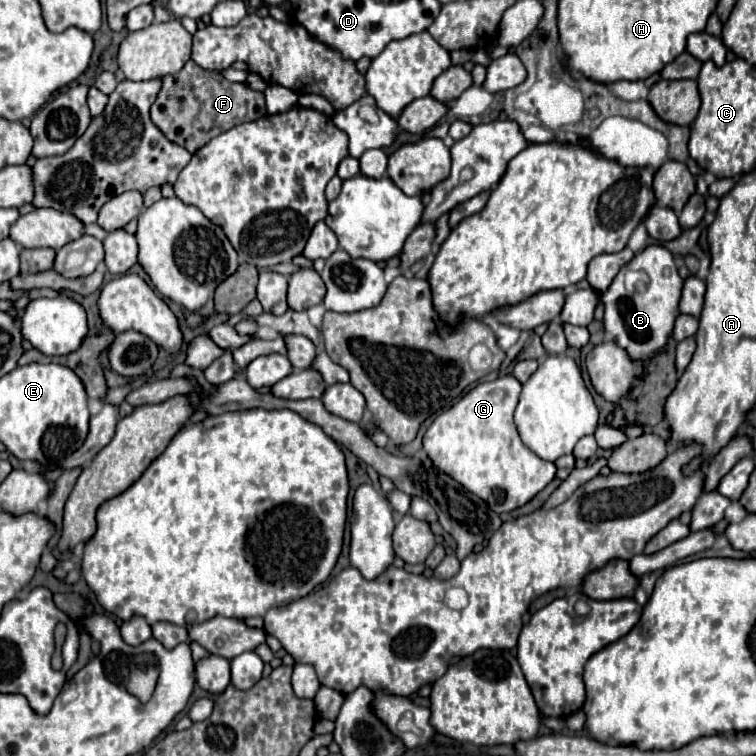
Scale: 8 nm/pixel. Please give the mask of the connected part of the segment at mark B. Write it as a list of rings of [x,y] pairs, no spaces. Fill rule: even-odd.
[[[649,244],[633,256],[615,276],[613,284],[601,294],[605,306],[605,332],[615,334],[615,342],[629,352],[633,360],[647,360],[651,354],[661,352],[667,338],[673,332],[673,322],[679,316],[683,280],[677,272],[677,264],[671,252],[661,244]],[[627,268],[639,268],[649,276],[649,282],[637,282],[635,292],[629,292],[623,284]]]

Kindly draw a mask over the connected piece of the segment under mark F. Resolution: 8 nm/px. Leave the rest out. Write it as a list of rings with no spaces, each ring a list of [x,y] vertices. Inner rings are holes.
[[[189,60],[181,72],[161,78],[161,82],[163,88],[151,106],[151,120],[171,142],[183,146],[191,154],[217,134],[267,114],[263,92],[255,92],[247,84],[227,82],[221,72],[203,70],[193,60]]]

